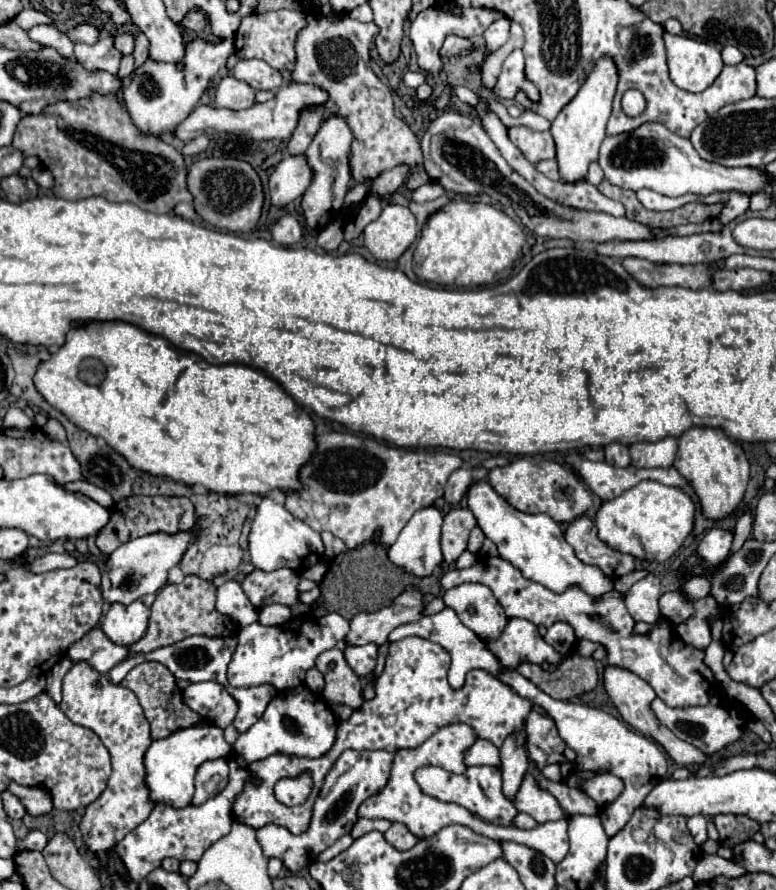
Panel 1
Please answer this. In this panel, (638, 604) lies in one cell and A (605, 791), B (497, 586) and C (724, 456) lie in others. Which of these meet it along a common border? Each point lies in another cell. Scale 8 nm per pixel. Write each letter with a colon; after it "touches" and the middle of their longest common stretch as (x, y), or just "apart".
A: apart
B: touches (627, 608)
C: apart

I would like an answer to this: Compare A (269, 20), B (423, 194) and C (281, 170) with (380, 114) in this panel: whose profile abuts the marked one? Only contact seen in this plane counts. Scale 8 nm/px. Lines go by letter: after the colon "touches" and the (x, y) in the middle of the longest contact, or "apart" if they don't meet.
A: touches (295, 43)
B: touches (419, 187)
C: touches (294, 155)

